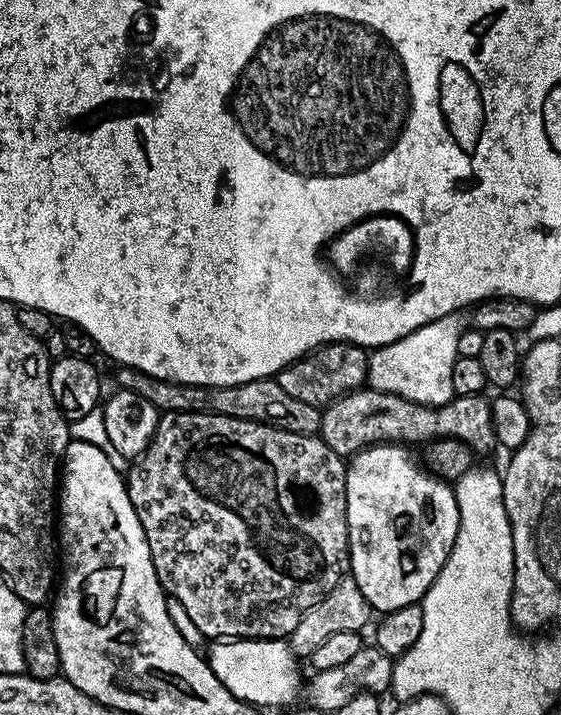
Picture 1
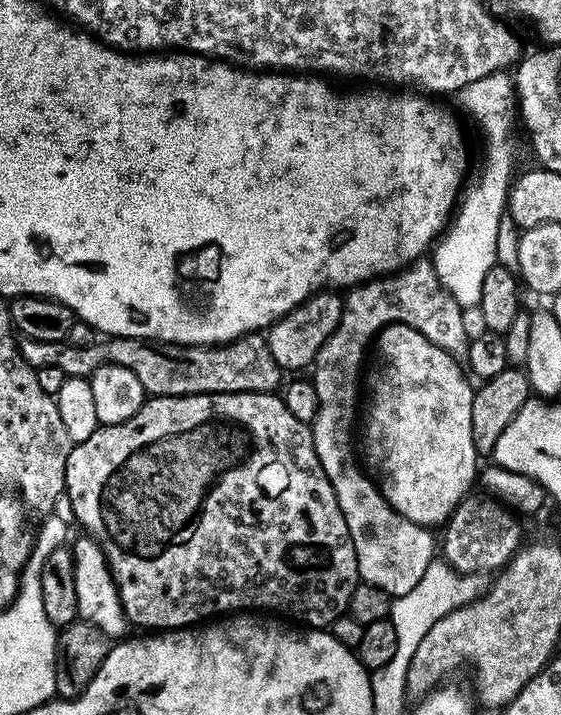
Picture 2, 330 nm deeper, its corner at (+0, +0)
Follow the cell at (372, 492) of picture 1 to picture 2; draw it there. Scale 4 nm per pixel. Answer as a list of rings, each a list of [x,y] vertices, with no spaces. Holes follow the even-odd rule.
[[[405,324],[386,325],[376,337],[374,348],[380,353],[376,356],[376,369],[368,380],[368,388],[366,380],[366,396],[368,392],[372,399],[368,404],[368,417],[364,420],[367,467],[380,471],[379,490],[388,505],[402,514],[402,518],[424,528],[443,525],[473,491],[478,480],[478,453],[470,430],[473,385],[468,385],[469,377],[453,353],[442,350],[430,342],[430,338]]]

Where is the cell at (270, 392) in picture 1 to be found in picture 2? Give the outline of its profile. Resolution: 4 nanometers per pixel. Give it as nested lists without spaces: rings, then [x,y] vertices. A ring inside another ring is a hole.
[[[251,332],[229,344],[161,344],[150,340],[114,336],[79,348],[67,342],[19,341],[22,358],[31,368],[58,366],[65,376],[91,378],[103,364],[122,366],[142,382],[145,393],[153,396],[197,396],[219,392],[270,392],[281,387],[282,369],[270,354],[267,335]]]

